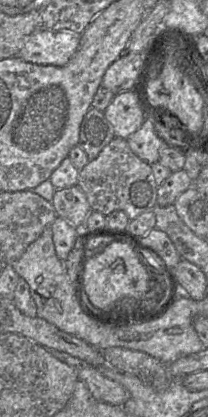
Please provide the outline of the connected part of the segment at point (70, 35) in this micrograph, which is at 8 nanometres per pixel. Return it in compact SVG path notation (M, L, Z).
M40 29L27 37L16 57L37 65L65 66L76 53L80 36L73 31Z

